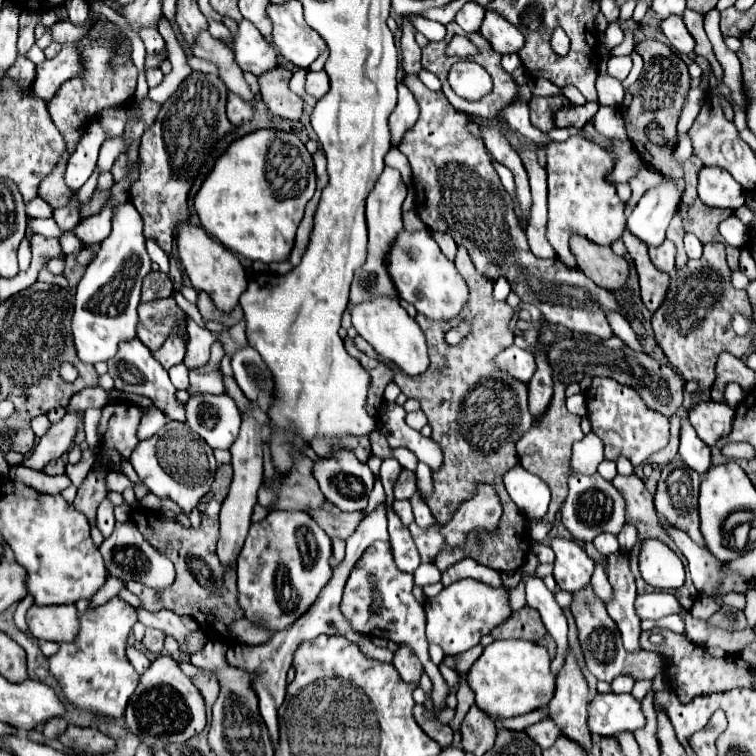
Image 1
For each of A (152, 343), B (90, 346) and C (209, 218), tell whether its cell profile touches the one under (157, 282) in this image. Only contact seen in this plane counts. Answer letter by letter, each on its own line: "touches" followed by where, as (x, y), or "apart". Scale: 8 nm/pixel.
A: touches (156, 298)
B: touches (141, 286)
C: apart

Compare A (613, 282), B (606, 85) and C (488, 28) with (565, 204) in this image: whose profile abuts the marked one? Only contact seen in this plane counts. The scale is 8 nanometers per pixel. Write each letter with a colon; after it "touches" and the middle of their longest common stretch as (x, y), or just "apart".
A: touches (585, 238)
B: apart
C: apart

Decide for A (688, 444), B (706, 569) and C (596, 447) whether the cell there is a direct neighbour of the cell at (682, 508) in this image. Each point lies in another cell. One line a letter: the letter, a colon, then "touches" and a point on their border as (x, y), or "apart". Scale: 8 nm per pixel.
A: touches (689, 466)
B: touches (682, 530)
C: apart

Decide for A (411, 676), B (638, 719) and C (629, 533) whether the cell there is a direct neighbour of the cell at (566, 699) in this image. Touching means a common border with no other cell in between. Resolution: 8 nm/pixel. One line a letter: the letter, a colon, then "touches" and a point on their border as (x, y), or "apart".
A: apart
B: touches (587, 717)
C: apart

